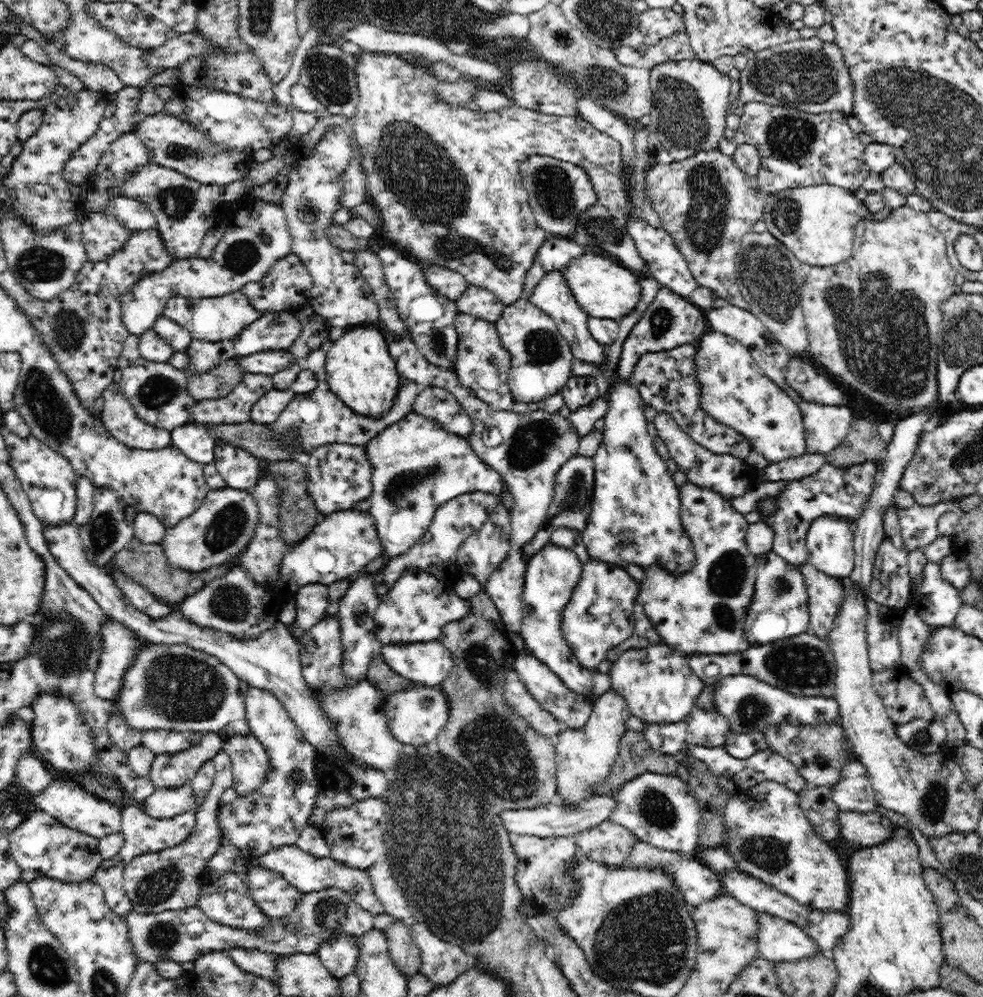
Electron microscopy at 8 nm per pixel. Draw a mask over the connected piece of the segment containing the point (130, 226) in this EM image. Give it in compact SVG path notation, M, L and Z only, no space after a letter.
M114 195L106 212L112 213L132 233L157 228L156 217L146 204L126 195Z

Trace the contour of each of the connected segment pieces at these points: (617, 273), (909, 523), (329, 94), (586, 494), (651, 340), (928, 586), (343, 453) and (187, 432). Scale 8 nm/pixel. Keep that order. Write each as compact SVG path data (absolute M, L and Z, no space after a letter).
M595 253L576 256L564 268L564 276L577 303L589 317L618 321L628 316L640 302L640 283L636 274L622 264Z
M958 500L940 502L938 505L919 505L914 503L908 508L898 509L898 521L900 521L900 534L904 539L904 545L909 552L918 548L925 549L931 542L938 538L938 518L944 512L952 511L961 514Z
M314 46L314 48L308 52L306 62L304 62L304 66L302 66L300 82L302 82L302 85L306 86L333 115L342 115L350 119L356 114L360 96L355 74L356 63L357 55L344 53L340 47Z
M586 456L570 458L557 472L554 484L554 497L548 508L548 514L543 520L538 532L524 546L524 555L532 557L545 544L551 542L551 534L556 529L572 528L582 532L586 528L587 516L590 514L591 494L594 490L594 460Z
M660 286L653 302L643 311L623 343L617 364L617 378L630 381L632 370L640 356L647 352L670 350L683 344L696 344L704 330L706 330L704 310L670 289Z
M939 564L924 566L919 594L918 614L931 630L953 626L963 600L960 589L942 577Z
M336 444L323 449L314 449L305 459L308 492L321 516L355 508L357 503L370 498L372 494L372 469L366 457L364 446Z
M186 424L171 431L171 445L178 448L190 460L202 464L214 462L217 440L203 424Z

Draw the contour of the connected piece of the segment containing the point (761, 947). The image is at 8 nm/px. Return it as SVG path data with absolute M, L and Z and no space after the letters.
M758 913L759 930L757 933L756 943L758 952L762 959L772 963L795 962L798 960L808 959L816 956L819 952L815 941L806 935L796 924L777 918L765 913Z

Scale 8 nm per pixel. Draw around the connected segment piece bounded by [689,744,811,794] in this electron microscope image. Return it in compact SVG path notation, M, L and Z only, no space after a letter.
M694 744L694 746L690 746L689 752L691 752L692 757L708 765L712 774L716 777L718 784L732 794L736 794L736 790L742 792L764 781L778 782L787 786L795 793L808 789L811 786L802 778L802 775L800 775L793 762L780 756L770 748L755 752L752 756L744 759L734 758L731 754L728 754L728 751L723 746L706 748L705 746Z

